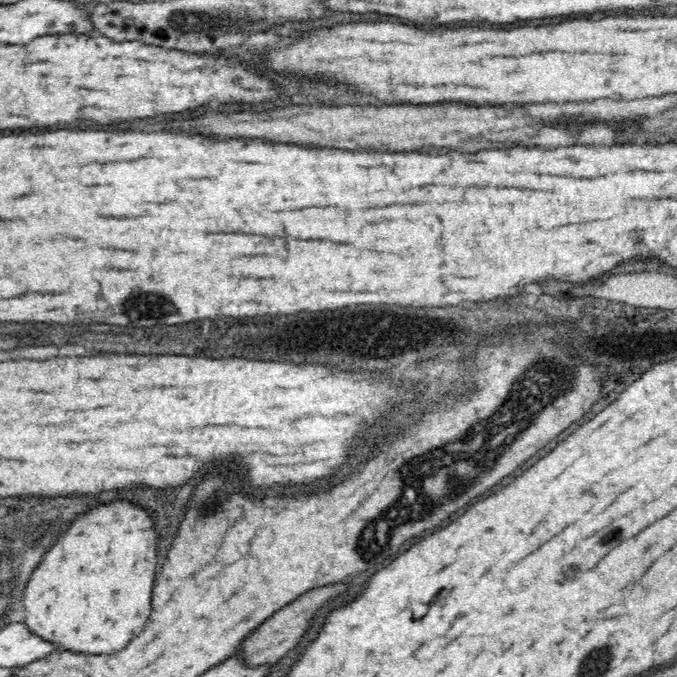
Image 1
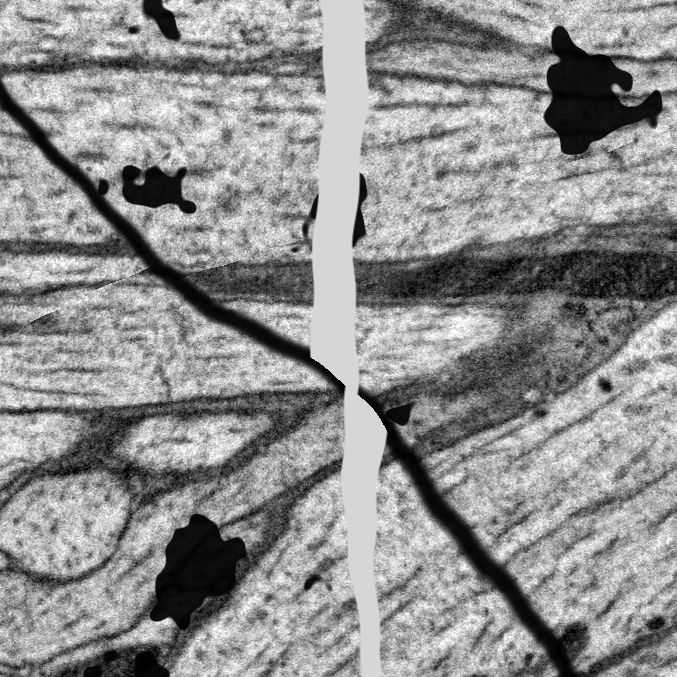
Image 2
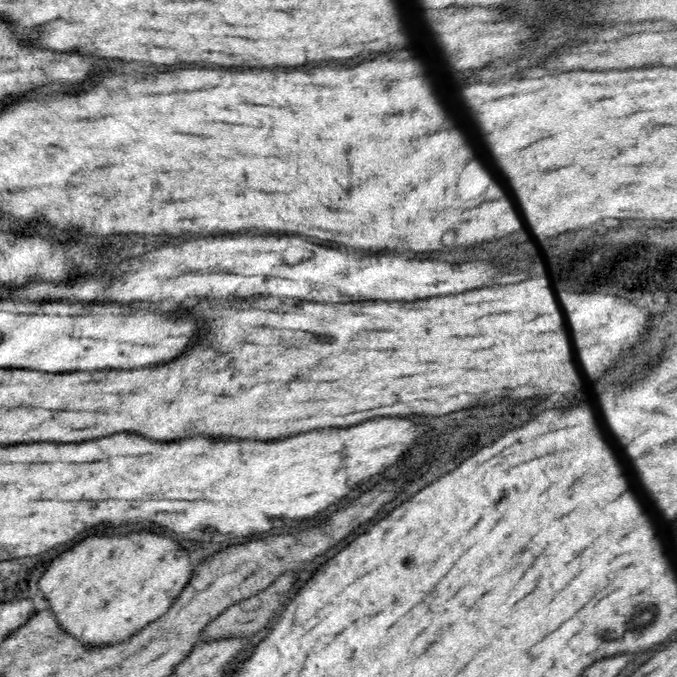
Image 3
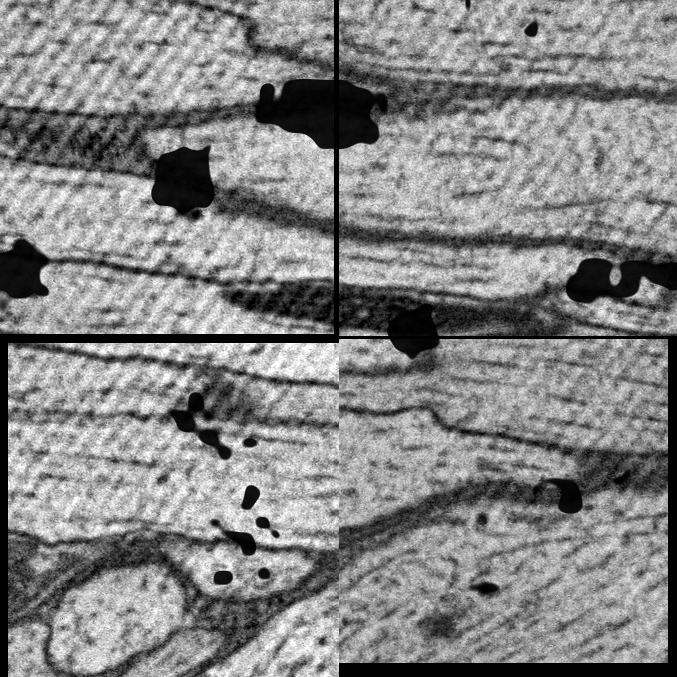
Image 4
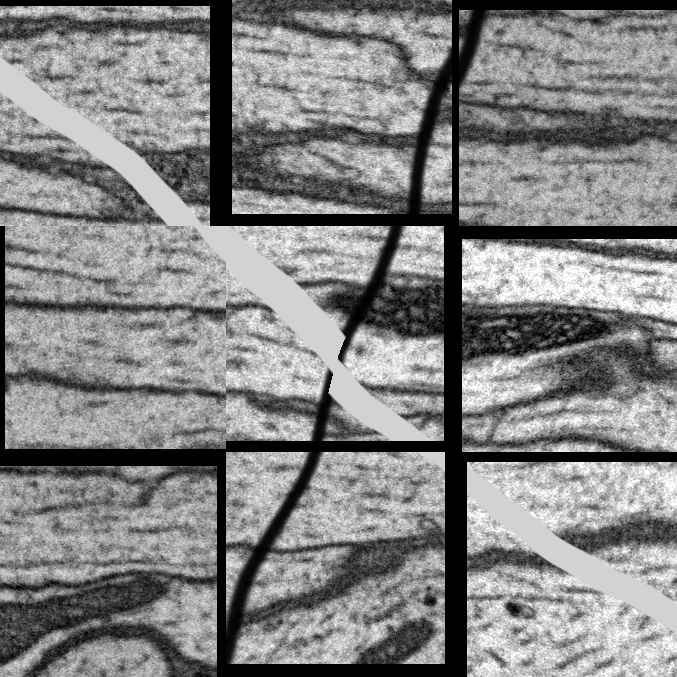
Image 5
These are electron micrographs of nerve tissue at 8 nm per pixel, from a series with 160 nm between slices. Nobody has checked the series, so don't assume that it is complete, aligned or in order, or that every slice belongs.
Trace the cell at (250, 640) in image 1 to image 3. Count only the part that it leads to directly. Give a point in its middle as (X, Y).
(242, 621)

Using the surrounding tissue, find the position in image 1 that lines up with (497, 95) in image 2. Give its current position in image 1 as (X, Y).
(491, 152)

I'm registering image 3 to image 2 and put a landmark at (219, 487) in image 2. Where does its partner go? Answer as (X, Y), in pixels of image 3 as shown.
(283, 527)

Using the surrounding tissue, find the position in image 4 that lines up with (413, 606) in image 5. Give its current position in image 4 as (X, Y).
(437, 608)

